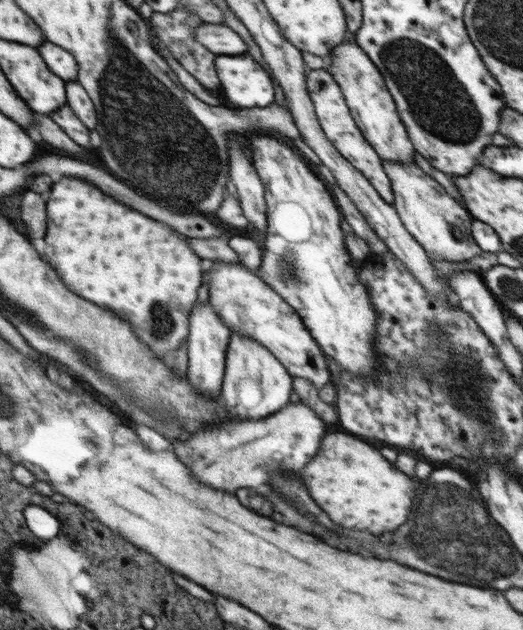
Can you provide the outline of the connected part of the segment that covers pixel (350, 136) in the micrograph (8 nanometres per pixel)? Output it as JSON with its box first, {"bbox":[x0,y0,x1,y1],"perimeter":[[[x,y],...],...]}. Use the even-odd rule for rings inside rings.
{"bbox":[306,68,394,204],"perimeter":[[[325,68],[313,70],[306,73],[306,88],[311,97],[315,114],[321,130],[326,137],[333,143],[333,146],[374,186],[374,189],[381,195],[381,198],[389,204],[394,204],[394,192],[390,183],[388,173],[384,171],[382,158],[377,151],[365,140],[361,129],[357,127],[351,116],[349,107],[345,102],[343,93],[333,78]]]}

